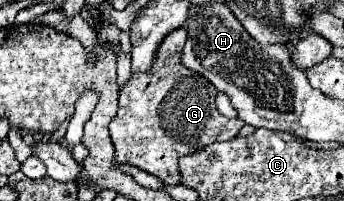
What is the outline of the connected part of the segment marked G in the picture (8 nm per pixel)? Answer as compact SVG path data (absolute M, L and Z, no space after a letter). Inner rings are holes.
M183 27L175 29L173 33L169 33L163 39L163 43L159 45L157 57L155 57L155 65L151 67L151 73L133 73L129 83L121 89L117 115L109 123L109 133L111 133L113 145L115 145L115 161L123 163L123 165L135 165L135 167L163 179L167 185L181 183L181 173L179 173L181 155L203 149L211 141L233 139L239 133L239 129L245 125L239 117L229 119L229 117L221 115L215 107L215 97L219 91L211 85L211 81L207 81L205 77L187 69L181 63L181 53L183 53L185 41L187 41L187 31Z

